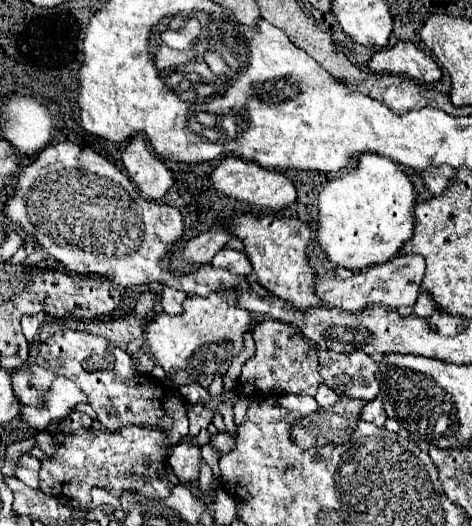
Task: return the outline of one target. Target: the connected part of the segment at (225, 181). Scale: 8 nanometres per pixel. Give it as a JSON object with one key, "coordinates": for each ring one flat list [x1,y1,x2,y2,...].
{"coordinates":[[233,155,225,157,215,167,215,171,211,173,211,183,217,191,221,191,227,197,233,197,237,201,245,201,245,203,251,203,251,205,259,205,259,207,265,207,265,209,271,209,271,211,281,211,297,199,291,179,287,179,283,173,265,169,259,163,245,161,241,157,233,157]]}

